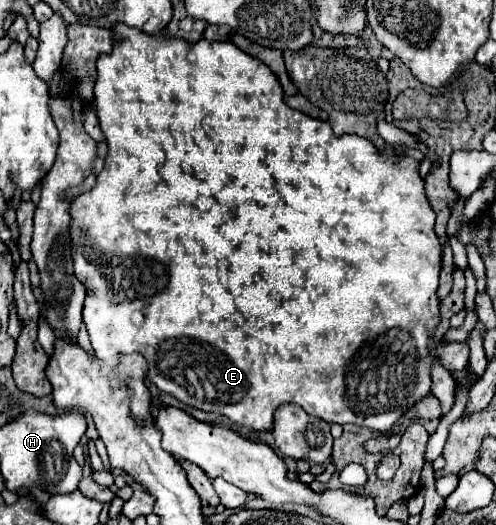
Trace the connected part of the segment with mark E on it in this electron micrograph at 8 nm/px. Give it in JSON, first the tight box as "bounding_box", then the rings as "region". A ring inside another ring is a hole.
{"bounding_box":[70,25,470,433],"region":[[[114,25],[112,27],[112,51],[110,55],[102,53],[96,61],[96,69],[98,69],[98,77],[96,77],[96,85],[94,85],[94,105],[96,105],[96,115],[98,115],[98,121],[100,121],[100,129],[106,137],[106,143],[108,143],[108,155],[106,155],[106,165],[104,169],[100,171],[100,175],[96,175],[96,185],[74,197],[72,203],[70,203],[70,215],[72,215],[72,221],[70,221],[70,247],[72,247],[72,261],[74,261],[74,273],[78,275],[78,279],[86,285],[86,301],[84,301],[84,311],[82,311],[82,317],[84,317],[84,323],[86,323],[86,329],[88,329],[88,335],[90,335],[90,341],[92,341],[92,347],[96,351],[96,357],[100,361],[100,365],[108,365],[108,367],[116,367],[120,363],[120,355],[122,353],[142,353],[144,359],[148,361],[148,375],[146,379],[150,383],[154,383],[160,391],[164,393],[170,393],[172,397],[176,397],[178,401],[190,405],[190,407],[196,407],[196,409],[204,409],[204,411],[210,411],[210,413],[220,413],[220,415],[226,415],[228,419],[232,419],[234,423],[240,423],[240,425],[248,425],[250,429],[256,429],[256,431],[264,431],[264,429],[270,429],[272,423],[274,423],[274,411],[282,405],[282,403],[298,403],[300,407],[304,407],[304,411],[312,417],[318,417],[318,419],[324,419],[328,423],[338,423],[338,425],[346,425],[346,423],[354,423],[354,425],[360,425],[360,427],[368,427],[368,429],[374,429],[374,431],[380,431],[380,433],[386,433],[390,431],[390,427],[422,397],[430,395],[430,369],[432,369],[432,361],[434,361],[434,355],[438,355],[442,359],[442,365],[448,369],[448,371],[458,371],[458,369],[464,369],[468,365],[468,355],[470,355],[470,349],[466,343],[438,343],[430,355],[428,355],[428,341],[430,341],[430,333],[436,329],[436,325],[440,323],[440,299],[436,295],[436,289],[438,289],[438,275],[440,275],[440,263],[442,263],[442,255],[440,255],[440,243],[438,243],[438,237],[434,233],[434,211],[426,199],[426,193],[424,193],[424,181],[418,173],[418,161],[414,157],[402,157],[402,159],[396,159],[396,155],[384,155],[384,153],[378,153],[378,149],[358,137],[358,135],[334,135],[332,127],[328,121],[320,121],[320,119],[312,119],[310,115],[304,115],[300,111],[294,111],[290,109],[286,103],[284,103],[284,93],[280,91],[280,83],[278,79],[274,77],[274,73],[262,65],[262,61],[242,53],[234,43],[230,41],[208,41],[208,39],[200,39],[198,43],[186,43],[182,39],[176,39],[176,37],[166,37],[166,35],[146,35],[138,29],[132,29],[128,25]]]}

